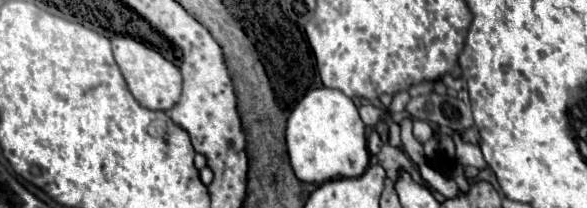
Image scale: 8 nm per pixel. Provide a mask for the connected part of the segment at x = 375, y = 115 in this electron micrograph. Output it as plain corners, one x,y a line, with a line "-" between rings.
363,105
363,107
359,107
359,115
361,115
361,119
363,119
363,123
365,123
367,127
375,127
375,123
377,123
379,119
387,117
389,111
387,111
387,109
377,109
377,107
373,107
373,105

